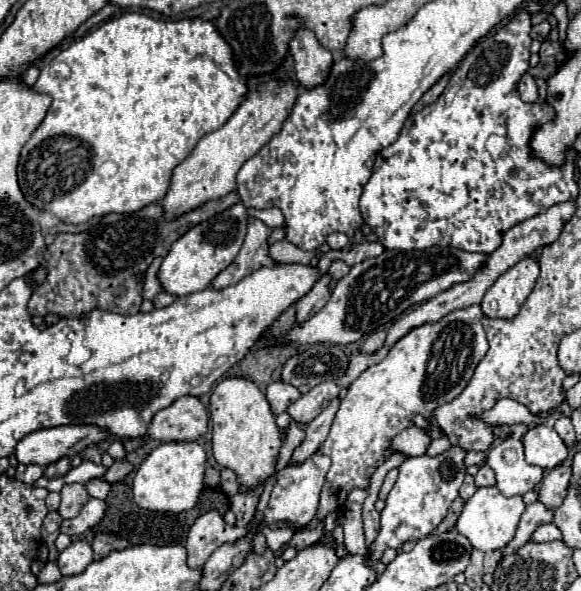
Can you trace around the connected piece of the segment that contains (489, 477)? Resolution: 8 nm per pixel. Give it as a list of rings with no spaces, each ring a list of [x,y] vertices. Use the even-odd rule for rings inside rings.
[[[487,463],[479,467],[479,473],[475,475],[475,485],[477,485],[477,487],[489,487],[489,485],[495,485],[493,469],[491,469]]]

